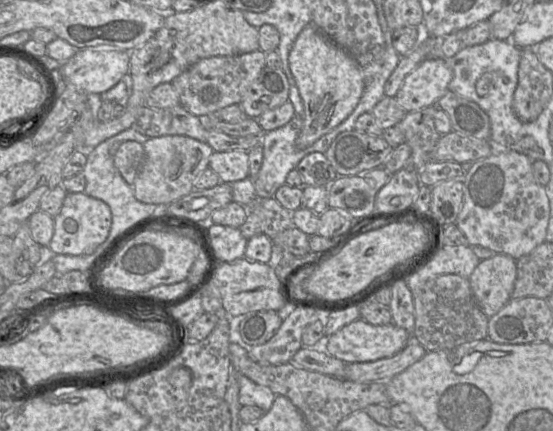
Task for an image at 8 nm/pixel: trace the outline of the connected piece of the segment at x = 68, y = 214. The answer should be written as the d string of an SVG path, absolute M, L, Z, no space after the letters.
M67 193L60 212L54 219L54 233L47 248L47 254L90 255L108 237L112 214L109 206L100 199L82 193Z

